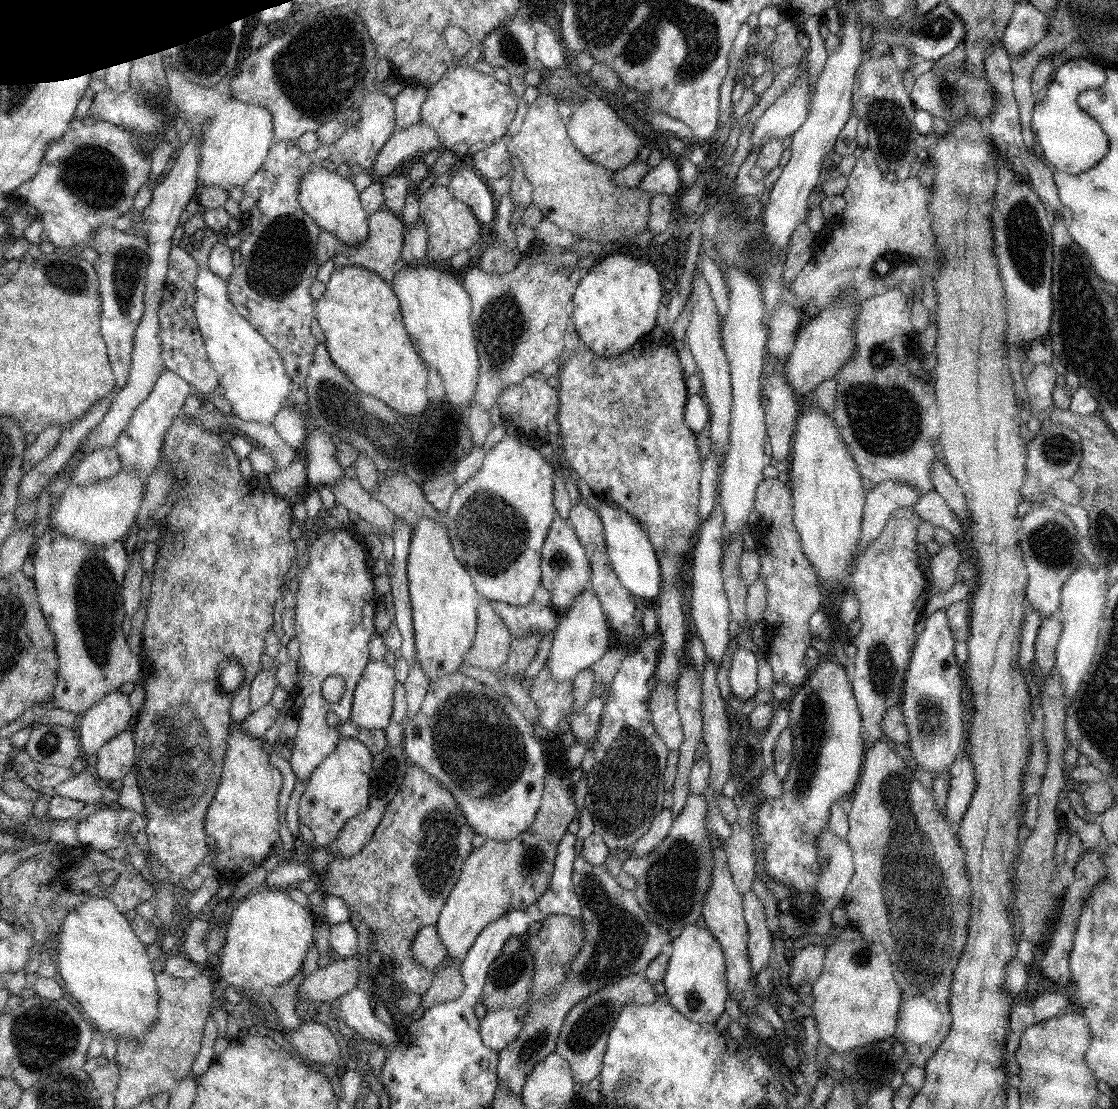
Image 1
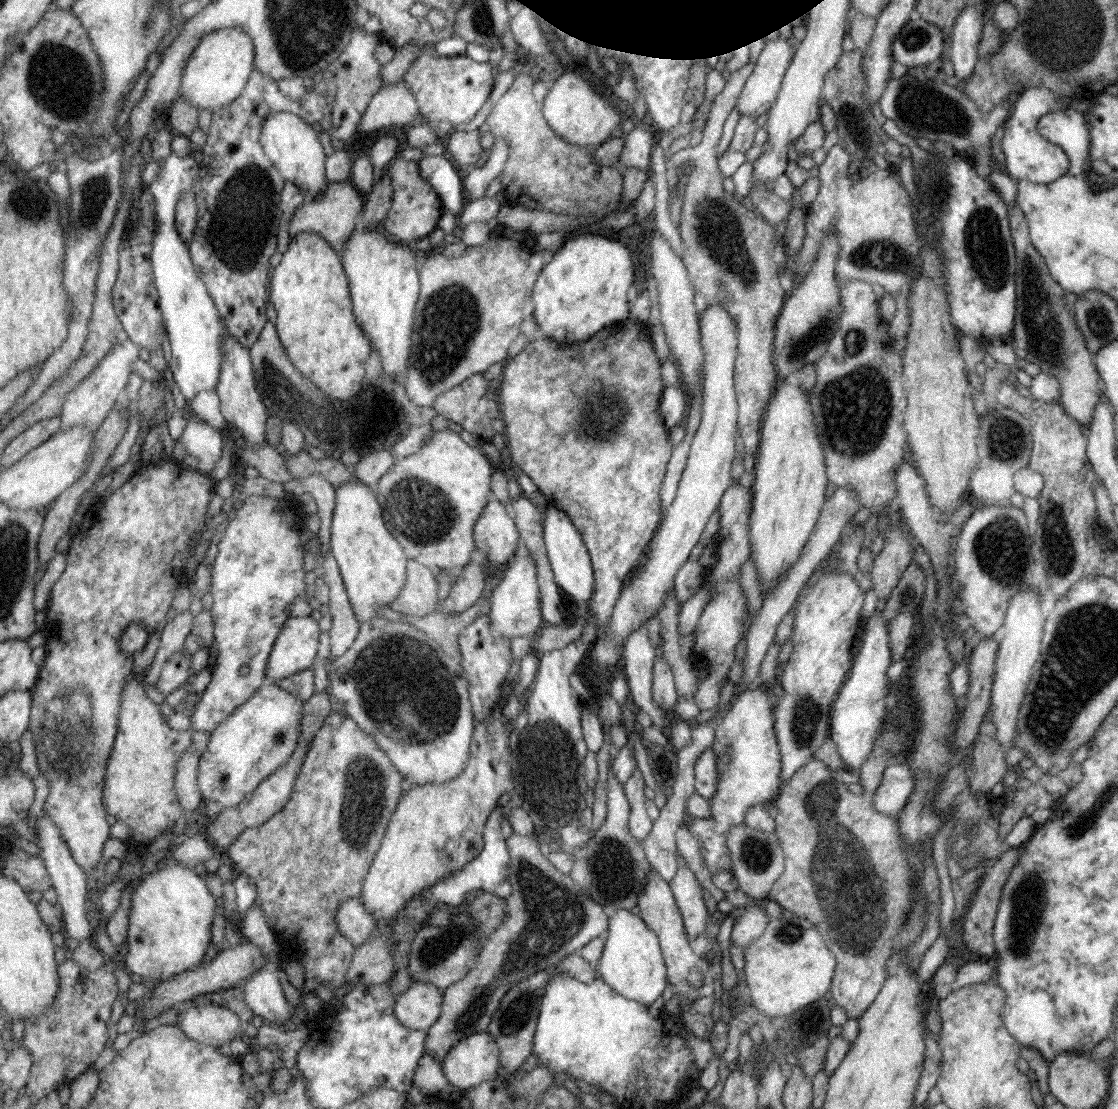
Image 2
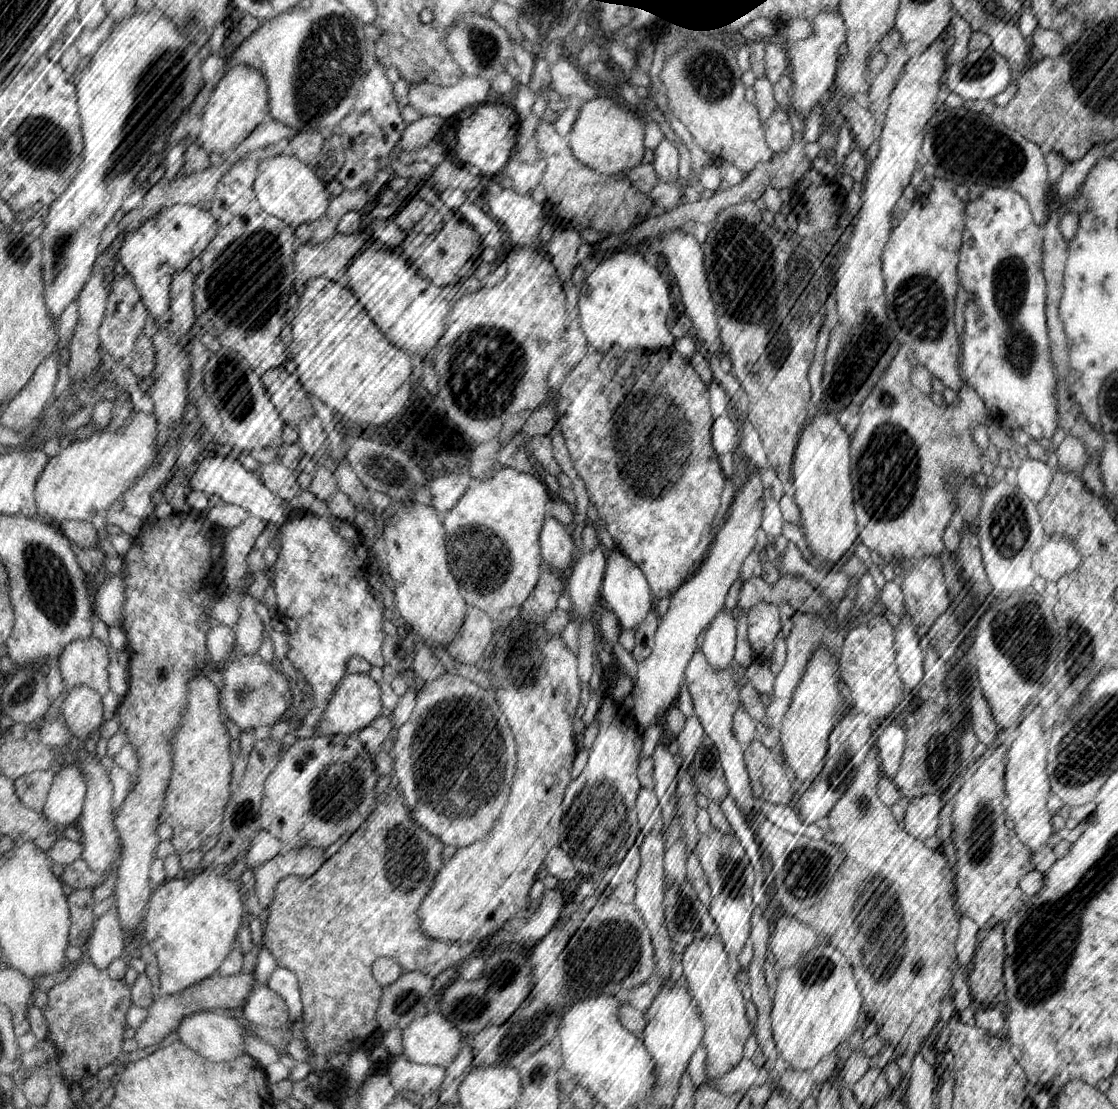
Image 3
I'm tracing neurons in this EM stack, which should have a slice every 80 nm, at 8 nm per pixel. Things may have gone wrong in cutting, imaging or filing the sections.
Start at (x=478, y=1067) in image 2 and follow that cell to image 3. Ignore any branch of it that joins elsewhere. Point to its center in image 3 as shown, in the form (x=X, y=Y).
(x=491, y=1091)

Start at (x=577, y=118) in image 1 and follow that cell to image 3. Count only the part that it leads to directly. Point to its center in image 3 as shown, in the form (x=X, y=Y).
(x=605, y=136)

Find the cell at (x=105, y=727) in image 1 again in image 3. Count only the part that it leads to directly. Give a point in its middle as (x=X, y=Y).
(x=86, y=664)

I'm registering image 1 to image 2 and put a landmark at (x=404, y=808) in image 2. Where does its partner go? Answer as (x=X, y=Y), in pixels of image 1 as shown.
(x=474, y=857)

